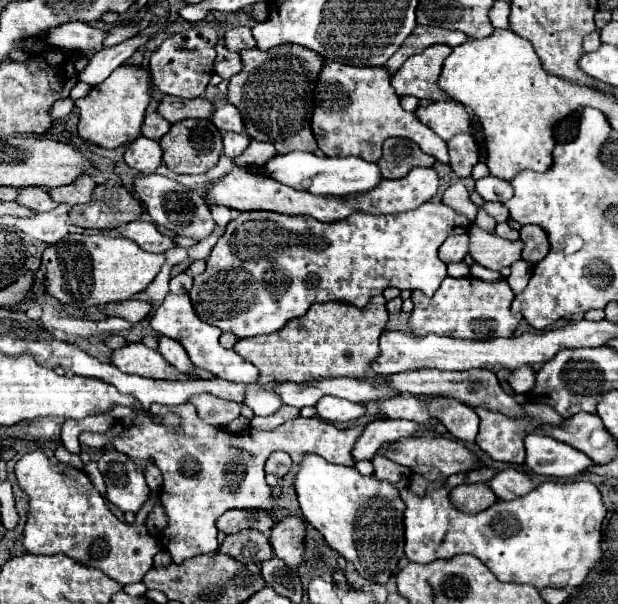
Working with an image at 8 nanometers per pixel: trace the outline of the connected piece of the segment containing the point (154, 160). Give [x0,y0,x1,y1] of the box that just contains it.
[124,135,162,173]

